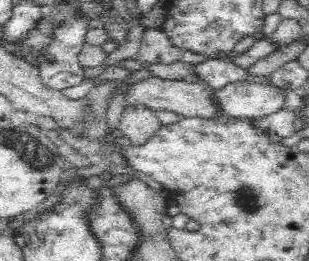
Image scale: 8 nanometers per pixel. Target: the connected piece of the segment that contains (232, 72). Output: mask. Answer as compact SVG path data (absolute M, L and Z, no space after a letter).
M224 59L203 60L203 62L194 64L193 67L195 74L199 75L200 79L213 90L219 89L229 82L237 81L255 81L259 84L272 85L270 77L253 75L253 73L249 73L249 70L238 68L235 64Z

